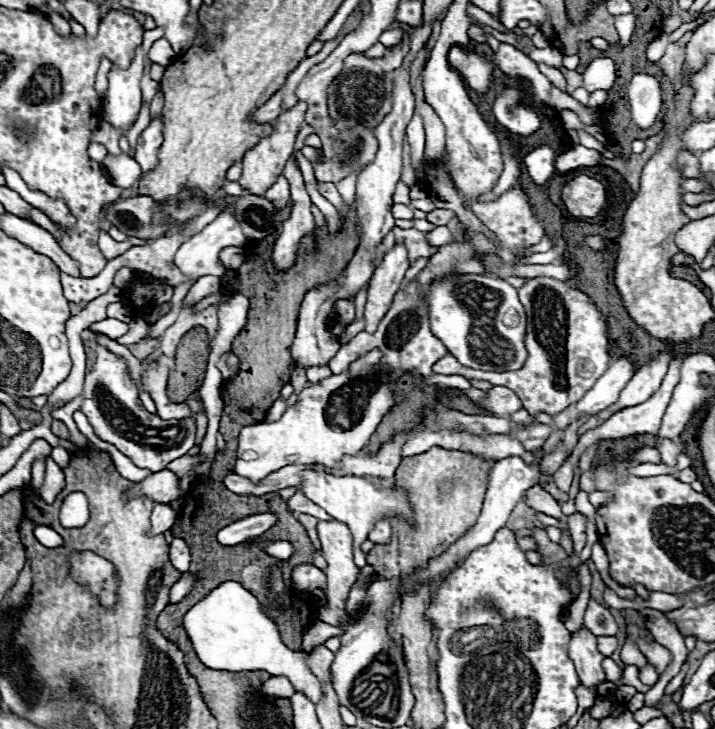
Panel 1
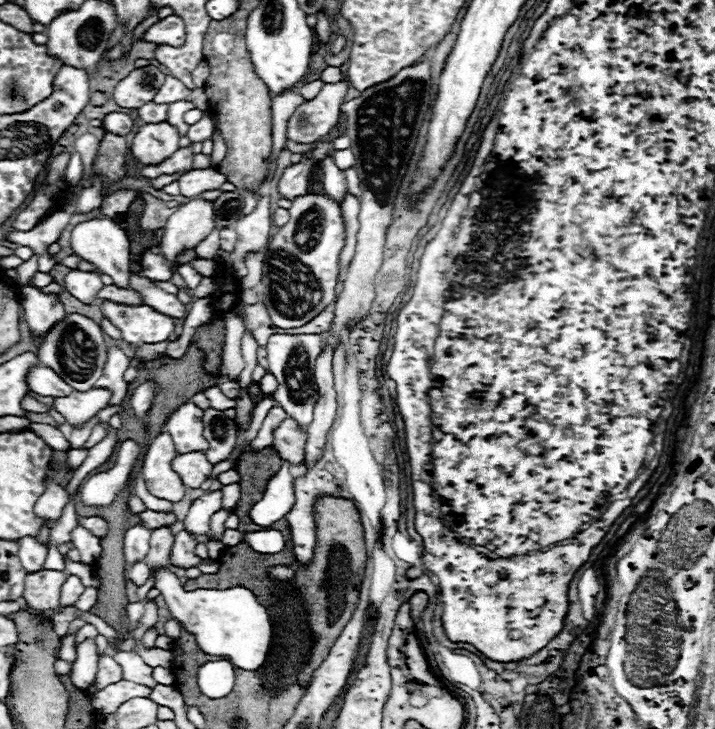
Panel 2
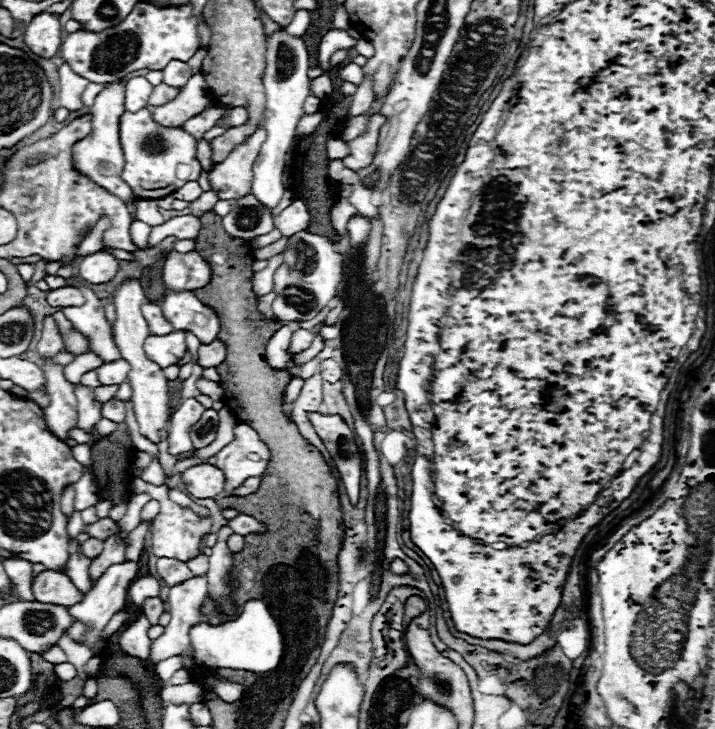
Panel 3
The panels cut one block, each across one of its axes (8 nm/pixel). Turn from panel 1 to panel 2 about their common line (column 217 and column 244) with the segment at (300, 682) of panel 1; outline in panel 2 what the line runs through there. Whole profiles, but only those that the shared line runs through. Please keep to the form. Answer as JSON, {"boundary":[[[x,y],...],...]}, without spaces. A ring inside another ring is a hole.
{"boundary":[[[158,568],[154,572],[156,588],[166,600],[166,606],[174,620],[184,624],[188,632],[196,636],[202,652],[230,660],[236,668],[258,670],[272,644],[272,622],[266,608],[256,600],[248,588],[228,588],[228,590],[192,590],[186,592],[170,568]]]}

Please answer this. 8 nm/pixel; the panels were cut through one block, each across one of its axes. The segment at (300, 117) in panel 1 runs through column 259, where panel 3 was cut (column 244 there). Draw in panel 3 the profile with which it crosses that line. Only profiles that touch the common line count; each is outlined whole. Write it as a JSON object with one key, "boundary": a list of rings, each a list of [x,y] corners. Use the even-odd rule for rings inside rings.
{"boundary":[[[258,128],[242,146],[234,148],[228,158],[208,174],[210,190],[216,192],[220,200],[236,200],[250,194],[252,186],[252,166],[260,154],[260,146],[266,140],[266,132]]]}

